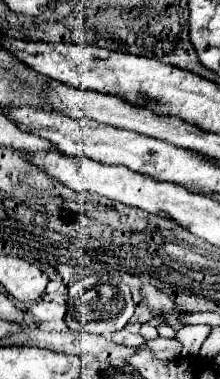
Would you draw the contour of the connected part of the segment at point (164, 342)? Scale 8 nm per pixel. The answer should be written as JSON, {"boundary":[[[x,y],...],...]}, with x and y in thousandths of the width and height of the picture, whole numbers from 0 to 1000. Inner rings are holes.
{"boundary":[[[700,892],[700,897],[673,897],[655,913],[682,918],[709,934],[709,945],[736,945],[736,950],[791,950],[800,939],[827,934],[827,908],[773,892]]]}

